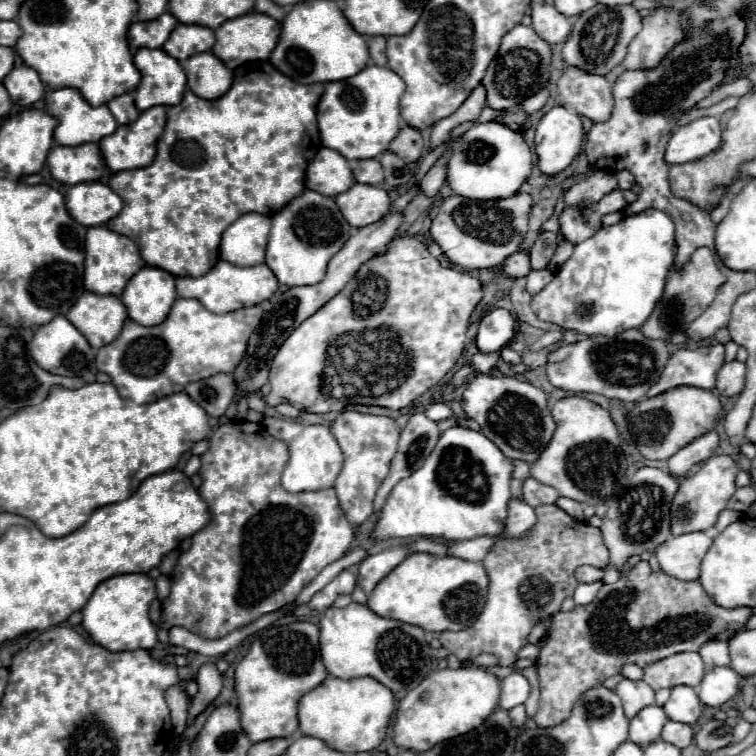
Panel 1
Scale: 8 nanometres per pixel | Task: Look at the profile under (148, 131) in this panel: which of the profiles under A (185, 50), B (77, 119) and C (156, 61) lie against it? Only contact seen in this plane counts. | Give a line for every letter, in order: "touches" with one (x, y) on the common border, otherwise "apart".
A: apart
B: touches (108, 135)
C: touches (153, 106)

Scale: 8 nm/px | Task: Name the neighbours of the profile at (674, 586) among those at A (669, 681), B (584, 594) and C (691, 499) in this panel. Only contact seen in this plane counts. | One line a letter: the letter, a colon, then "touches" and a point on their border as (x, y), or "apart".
A: touches (669, 656)
B: touches (593, 598)
C: apart

